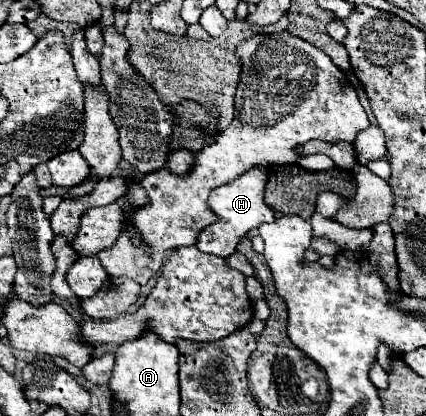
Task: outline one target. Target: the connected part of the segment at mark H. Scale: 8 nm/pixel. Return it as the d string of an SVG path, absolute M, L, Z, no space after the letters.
M253 167L247 173L243 173L239 179L235 179L233 183L213 189L209 195L209 207L213 209L213 213L219 215L219 221L211 223L199 233L197 247L203 253L229 257L235 251L239 239L245 237L253 227L259 227L261 223L275 219L275 211L265 203L265 169Z

